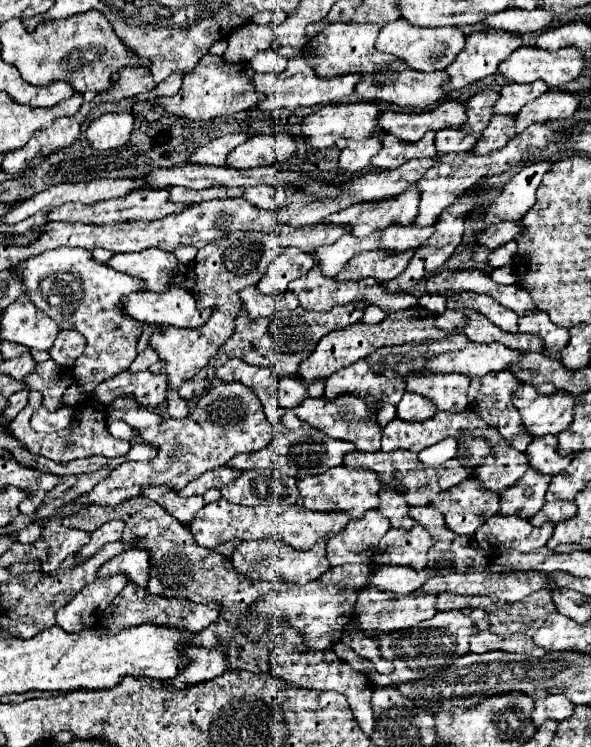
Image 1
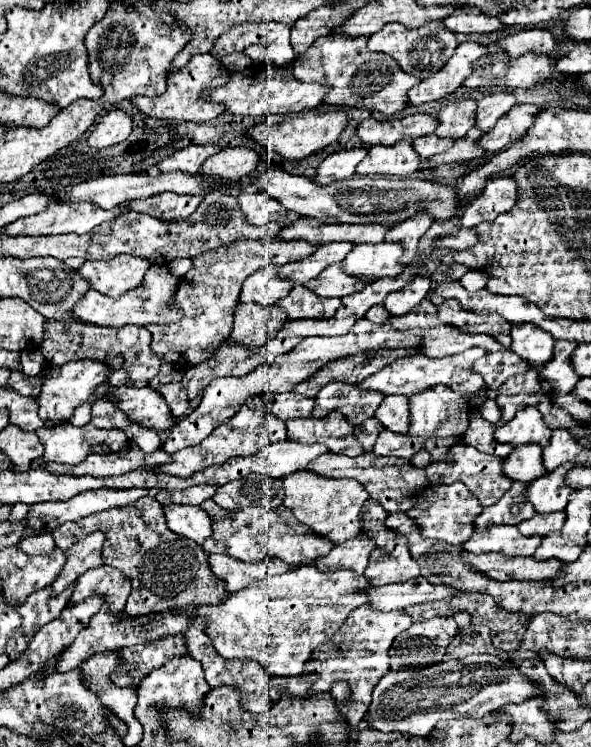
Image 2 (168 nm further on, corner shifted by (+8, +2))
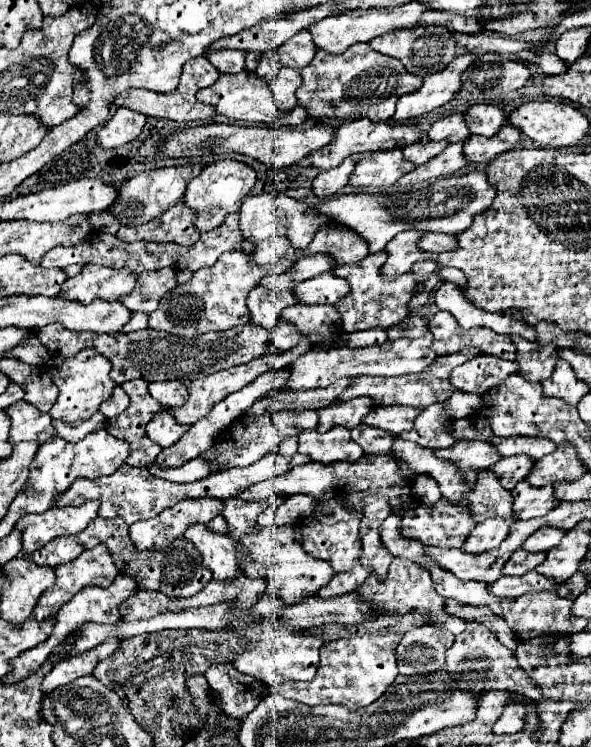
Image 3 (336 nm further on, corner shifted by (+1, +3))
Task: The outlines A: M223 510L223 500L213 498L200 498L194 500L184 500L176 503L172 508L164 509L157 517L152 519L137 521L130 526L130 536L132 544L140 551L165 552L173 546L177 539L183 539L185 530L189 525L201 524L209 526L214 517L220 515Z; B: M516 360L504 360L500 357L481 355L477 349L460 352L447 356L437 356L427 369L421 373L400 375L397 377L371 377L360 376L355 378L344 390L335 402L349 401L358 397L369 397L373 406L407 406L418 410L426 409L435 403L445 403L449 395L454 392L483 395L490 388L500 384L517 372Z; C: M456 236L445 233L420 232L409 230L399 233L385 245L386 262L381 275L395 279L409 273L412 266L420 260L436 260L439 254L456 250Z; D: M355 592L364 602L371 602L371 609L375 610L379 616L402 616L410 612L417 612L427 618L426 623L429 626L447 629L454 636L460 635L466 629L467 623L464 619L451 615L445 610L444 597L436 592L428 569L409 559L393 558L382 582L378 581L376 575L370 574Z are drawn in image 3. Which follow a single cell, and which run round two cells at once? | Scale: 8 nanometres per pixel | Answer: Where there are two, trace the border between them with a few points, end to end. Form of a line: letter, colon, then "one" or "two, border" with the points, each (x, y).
A: one
B: two, border (479, 354), (461, 362), (450, 372), (448, 379), (455, 391)
C: two, border (423, 232), (418, 240), (418, 245), (435, 257)
D: one

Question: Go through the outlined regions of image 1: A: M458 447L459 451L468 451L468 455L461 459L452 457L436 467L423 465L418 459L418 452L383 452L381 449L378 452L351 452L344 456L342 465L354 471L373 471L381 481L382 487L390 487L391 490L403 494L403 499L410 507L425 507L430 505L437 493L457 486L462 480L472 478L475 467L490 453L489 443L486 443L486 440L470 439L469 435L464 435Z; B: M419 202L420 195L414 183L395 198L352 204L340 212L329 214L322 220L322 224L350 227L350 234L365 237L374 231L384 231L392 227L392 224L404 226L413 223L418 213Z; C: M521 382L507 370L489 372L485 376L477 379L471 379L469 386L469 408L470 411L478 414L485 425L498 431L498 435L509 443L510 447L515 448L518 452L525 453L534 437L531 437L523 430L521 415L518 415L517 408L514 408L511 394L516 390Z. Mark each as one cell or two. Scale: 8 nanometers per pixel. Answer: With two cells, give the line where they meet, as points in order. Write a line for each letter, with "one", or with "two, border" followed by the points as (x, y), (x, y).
A: one
B: one
C: one

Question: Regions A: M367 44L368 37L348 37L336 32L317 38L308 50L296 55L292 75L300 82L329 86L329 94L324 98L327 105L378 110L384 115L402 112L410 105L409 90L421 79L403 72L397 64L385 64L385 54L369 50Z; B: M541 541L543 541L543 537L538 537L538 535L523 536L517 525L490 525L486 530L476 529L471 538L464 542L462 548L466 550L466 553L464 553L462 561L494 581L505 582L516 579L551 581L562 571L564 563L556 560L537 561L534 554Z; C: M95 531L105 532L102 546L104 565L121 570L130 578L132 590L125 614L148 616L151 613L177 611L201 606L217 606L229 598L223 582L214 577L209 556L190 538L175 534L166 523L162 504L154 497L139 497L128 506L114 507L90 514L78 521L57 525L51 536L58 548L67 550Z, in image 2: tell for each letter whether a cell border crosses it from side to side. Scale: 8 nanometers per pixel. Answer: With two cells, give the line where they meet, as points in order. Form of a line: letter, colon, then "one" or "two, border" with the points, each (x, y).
A: one
B: two, border (466, 553), (480, 554), (496, 551), (506, 556), (533, 557)
C: one

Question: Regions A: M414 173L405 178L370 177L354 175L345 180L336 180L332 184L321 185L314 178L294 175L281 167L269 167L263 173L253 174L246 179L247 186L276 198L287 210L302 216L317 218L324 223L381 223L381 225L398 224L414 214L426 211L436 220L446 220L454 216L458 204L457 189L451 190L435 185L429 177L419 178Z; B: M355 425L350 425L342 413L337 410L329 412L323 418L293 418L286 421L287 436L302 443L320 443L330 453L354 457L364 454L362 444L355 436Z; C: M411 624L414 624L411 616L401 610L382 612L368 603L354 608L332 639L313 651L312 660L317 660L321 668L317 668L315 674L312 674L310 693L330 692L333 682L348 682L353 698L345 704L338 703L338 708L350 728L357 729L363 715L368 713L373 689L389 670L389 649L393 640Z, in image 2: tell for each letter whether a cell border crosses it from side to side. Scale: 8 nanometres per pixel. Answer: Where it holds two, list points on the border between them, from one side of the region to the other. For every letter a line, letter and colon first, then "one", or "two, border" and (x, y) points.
A: one
B: one
C: one

